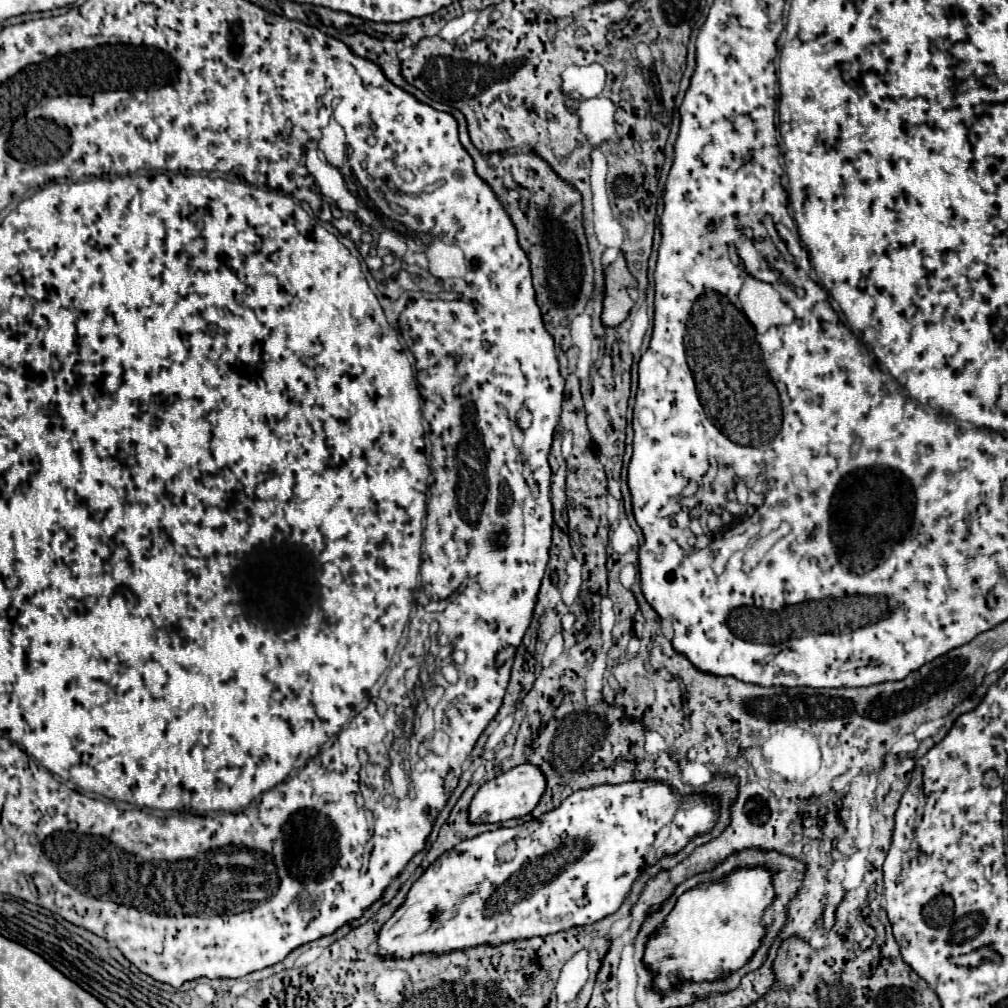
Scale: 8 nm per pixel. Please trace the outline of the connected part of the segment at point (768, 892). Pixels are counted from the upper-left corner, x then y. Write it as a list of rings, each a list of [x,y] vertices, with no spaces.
[[[735,867],[719,881],[699,883],[677,897],[673,911],[647,937],[643,965],[657,977],[661,991],[681,983],[713,983],[747,965],[767,935],[761,923],[765,909],[775,901],[773,875],[777,871],[759,867]]]

